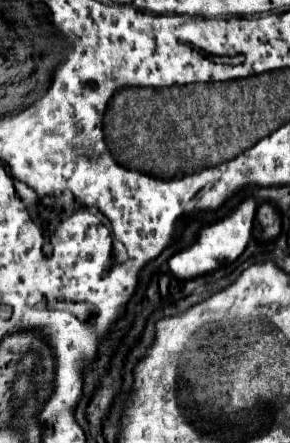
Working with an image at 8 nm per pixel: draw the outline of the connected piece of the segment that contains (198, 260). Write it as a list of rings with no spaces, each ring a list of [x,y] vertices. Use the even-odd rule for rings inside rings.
[[[245,198],[227,218],[201,228],[197,234],[197,240],[191,246],[187,246],[185,250],[181,250],[169,258],[169,268],[171,268],[173,276],[177,276],[181,280],[189,280],[189,278],[201,276],[205,272],[211,272],[211,270],[219,268],[221,264],[233,262],[245,250],[245,246],[251,238],[255,210],[257,210],[257,202],[253,198]]]

